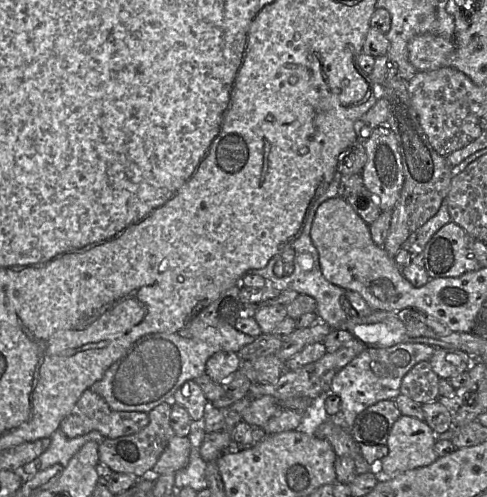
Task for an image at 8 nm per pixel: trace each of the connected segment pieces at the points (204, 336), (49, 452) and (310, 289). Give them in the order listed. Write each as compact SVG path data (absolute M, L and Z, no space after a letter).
M234 326L208 327L190 339L177 333L148 334L133 343L89 389L102 397L113 411L149 413L156 406L171 402L176 390L185 382L205 374L206 362L213 354L219 351L238 353L254 339Z
M57 429L50 439L49 448L39 457L22 467L21 473L24 477L32 477L55 464L65 467L87 442L94 441L100 444L105 438L97 431L76 438L68 438L60 429Z
M337 171L327 190L317 199L312 209L310 210L307 221L305 222L300 235L292 243L292 247L295 250L295 268L293 273L289 276L279 278L275 276L273 272L274 265L271 268L260 268L248 271L248 274L262 276L267 281L267 283L269 283L269 285L273 285L273 287L277 289L290 289L298 292L299 294L306 294L313 297L317 303L316 313L318 320L327 323L331 329L344 329L347 314L341 306L341 297L345 294L346 290L330 283L323 276L319 262L319 254L311 239L311 228L318 207L325 201L338 196L341 178L342 174Z

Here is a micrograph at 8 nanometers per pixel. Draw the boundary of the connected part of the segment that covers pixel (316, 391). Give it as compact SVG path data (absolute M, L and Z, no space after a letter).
M354 337L335 352L326 352L320 359L312 363L296 370L286 369L274 383L252 383L247 396L254 399L260 396L270 395L279 403L294 397L307 397L313 400L313 402L319 402L330 392L333 377L366 347L367 345L365 343Z

